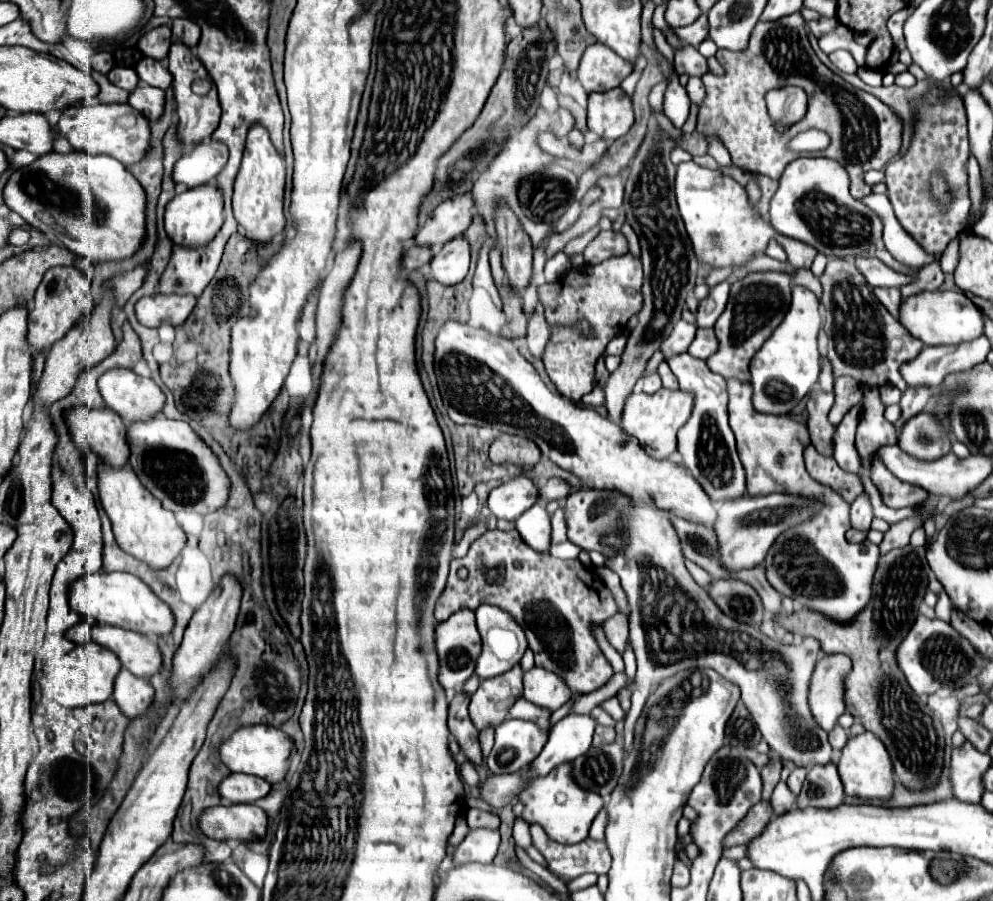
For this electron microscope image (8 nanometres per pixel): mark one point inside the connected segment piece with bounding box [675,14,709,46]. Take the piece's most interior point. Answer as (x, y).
(695, 34)

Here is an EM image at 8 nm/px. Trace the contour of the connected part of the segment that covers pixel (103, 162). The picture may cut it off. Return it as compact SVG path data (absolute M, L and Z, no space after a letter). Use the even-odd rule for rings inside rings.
M87 152L45 154L45 158L35 160L31 166L13 172L5 186L5 202L31 228L43 234L55 234L61 246L87 258L91 264L131 258L141 250L147 236L145 190L137 178L111 156L93 156ZM65 188L75 192L75 200L61 192ZM55 224L65 230L53 230Z

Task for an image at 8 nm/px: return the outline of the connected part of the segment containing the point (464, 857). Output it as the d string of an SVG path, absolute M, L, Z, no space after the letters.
M477 828L467 834L467 838L457 846L453 854L453 866L463 866L469 862L489 864L493 862L499 848L499 832Z

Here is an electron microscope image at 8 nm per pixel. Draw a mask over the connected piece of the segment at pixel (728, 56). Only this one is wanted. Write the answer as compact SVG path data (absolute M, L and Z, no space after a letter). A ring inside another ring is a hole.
M801 12L789 14L775 22L759 22L753 30L747 50L717 50L715 58L725 68L725 74L703 74L701 80L707 96L699 110L697 130L707 134L717 132L735 166L779 180L785 166L801 156L787 148L789 138L803 130L819 128L831 138L831 146L825 150L825 156L839 160L849 170L853 198L861 200L871 194L871 186L863 182L863 174L867 170L881 170L899 154L903 120L879 98L851 86L833 74L825 64L821 64L809 44ZM791 84L807 92L809 110L801 122L789 128L789 132L779 134L767 114L765 92Z

